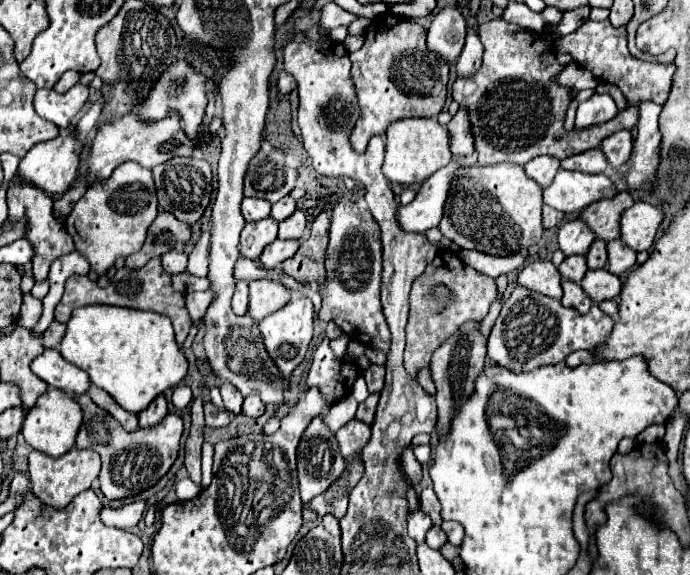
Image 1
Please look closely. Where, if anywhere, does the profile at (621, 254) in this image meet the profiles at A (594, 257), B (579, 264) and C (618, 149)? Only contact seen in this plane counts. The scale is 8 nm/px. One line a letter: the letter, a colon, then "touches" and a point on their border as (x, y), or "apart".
A: touches (606, 255)
B: apart
C: apart

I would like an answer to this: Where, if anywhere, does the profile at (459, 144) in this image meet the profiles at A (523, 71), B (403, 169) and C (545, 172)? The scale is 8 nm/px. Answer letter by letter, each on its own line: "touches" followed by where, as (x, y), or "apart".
A: touches (470, 126)
B: touches (449, 143)
C: apart

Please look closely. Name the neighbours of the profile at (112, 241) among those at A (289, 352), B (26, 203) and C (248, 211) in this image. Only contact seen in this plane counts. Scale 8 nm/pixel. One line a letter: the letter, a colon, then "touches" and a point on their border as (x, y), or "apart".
A: apart
B: touches (69, 234)
C: apart

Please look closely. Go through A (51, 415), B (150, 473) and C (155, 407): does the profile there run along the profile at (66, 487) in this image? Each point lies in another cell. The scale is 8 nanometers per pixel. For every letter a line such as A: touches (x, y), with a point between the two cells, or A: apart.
A: touches (53, 456)
B: touches (96, 453)
C: apart

